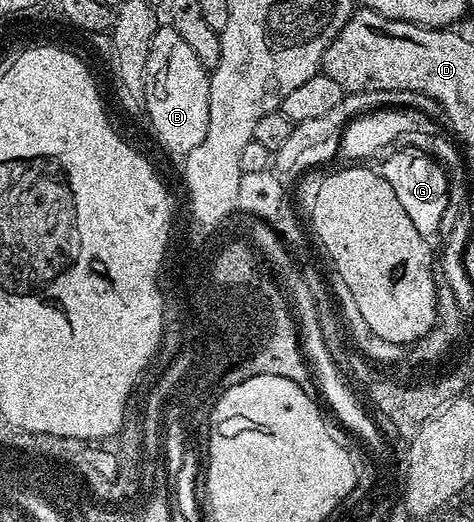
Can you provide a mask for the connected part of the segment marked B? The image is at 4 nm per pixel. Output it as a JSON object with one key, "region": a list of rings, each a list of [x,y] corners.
{"region":[[[169,24],[160,25],[153,36],[153,44],[149,44],[149,60],[145,64],[144,100],[147,102],[146,121],[151,121],[151,130],[155,138],[171,154],[185,156],[205,140],[205,132],[209,128],[209,71],[197,60],[197,52],[177,36],[177,32]]]}

